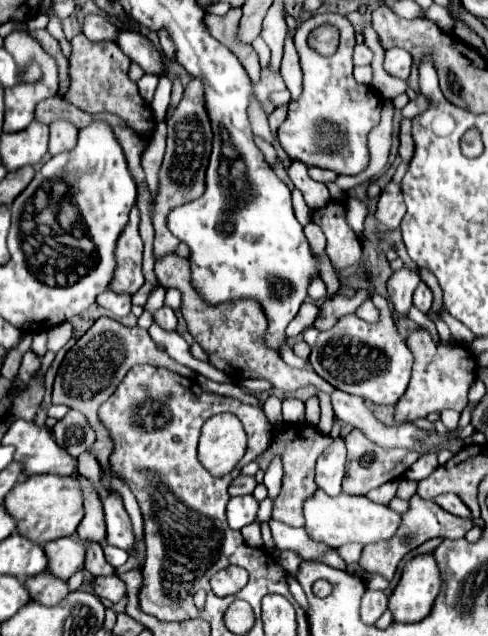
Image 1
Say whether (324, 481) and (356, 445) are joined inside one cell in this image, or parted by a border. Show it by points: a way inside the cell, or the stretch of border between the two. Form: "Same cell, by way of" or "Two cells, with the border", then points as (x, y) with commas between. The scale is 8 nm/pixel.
Two cells, with the border (343, 493), (342, 483), (344, 480), (346, 468), (346, 446), (344, 443), (344, 438)

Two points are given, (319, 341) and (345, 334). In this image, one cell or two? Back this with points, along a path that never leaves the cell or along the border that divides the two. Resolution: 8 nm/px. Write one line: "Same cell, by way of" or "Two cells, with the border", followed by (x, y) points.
Same cell, by way of (332, 333)

